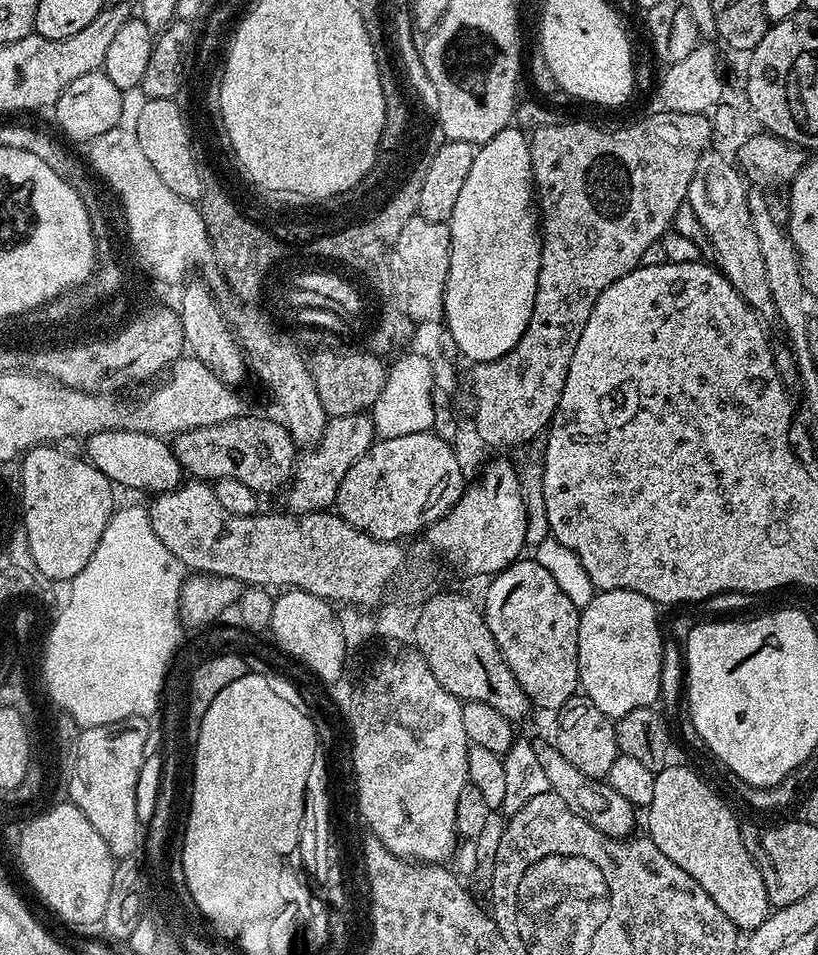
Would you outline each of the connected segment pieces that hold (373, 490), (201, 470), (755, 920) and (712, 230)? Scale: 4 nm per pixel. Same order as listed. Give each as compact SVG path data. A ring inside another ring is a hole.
M429 430L418 434L402 434L398 438L380 438L372 445L372 449L350 470L346 470L346 478L336 491L334 511L337 516L350 522L363 532L369 532L376 540L403 541L403 536L412 536L415 532L423 533L434 522L442 519L458 502L464 493L466 479L460 469L460 460L456 457L453 445L449 441Z
M241 414L214 426L177 432L170 443L181 469L200 482L238 478L238 482L250 486L250 490L257 494L276 492L280 487L283 489L292 479L292 469L298 459L298 445L279 419L248 415Z
M672 762L656 773L654 798L650 798L646 815L648 839L714 898L718 910L737 930L747 934L766 922L770 911L766 882L762 882L762 874L742 842L741 821L736 821L723 798L694 769Z
M715 150L700 157L687 190L686 203L692 206L698 220L702 222L702 230L706 230L711 251L716 251L715 263L734 290L738 290L741 298L757 314L771 313L773 304L770 286L767 285L766 264L751 221L754 214L748 202L749 189L740 170L731 159L728 160Z

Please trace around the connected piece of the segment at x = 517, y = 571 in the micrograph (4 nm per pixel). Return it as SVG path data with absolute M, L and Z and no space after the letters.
M535 558L515 560L509 568L503 568L501 572L491 577L487 584L488 593L485 594L484 600L482 599L484 621L490 630L490 634L494 634L494 642L498 642L498 650L502 650L502 658L506 658L506 666L510 666L514 678L518 678L518 686L522 686L522 690L526 690L526 694L532 699L533 705L537 709L552 708L551 710L559 710L571 696L577 695L580 686L580 675L578 674L578 622L580 621L581 609L576 608L574 602L570 602L570 598L566 598L566 594L562 594L562 586L558 586L558 582L554 582L550 570L546 570L546 566L542 566Z

